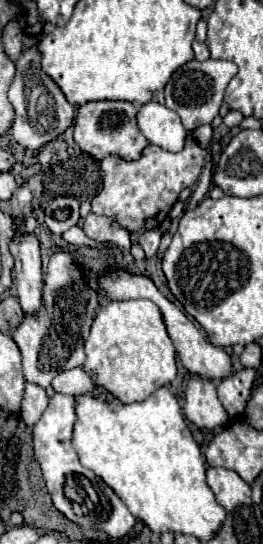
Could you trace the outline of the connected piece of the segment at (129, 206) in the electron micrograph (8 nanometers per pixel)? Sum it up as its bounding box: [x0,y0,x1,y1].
[91,136,207,232]

